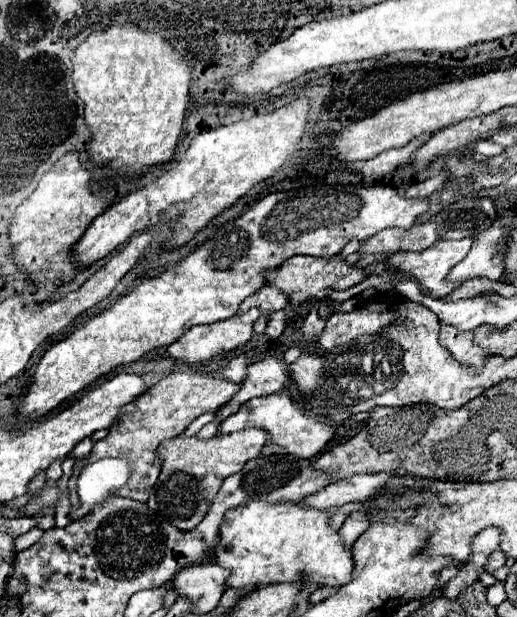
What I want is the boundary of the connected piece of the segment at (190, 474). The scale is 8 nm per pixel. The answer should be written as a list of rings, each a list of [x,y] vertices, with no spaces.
[[[245,428],[231,434],[217,434],[213,438],[199,438],[179,434],[171,440],[165,440],[159,446],[159,456],[163,458],[163,468],[157,484],[151,490],[147,506],[157,512],[161,518],[169,520],[181,530],[193,530],[207,510],[211,508],[223,480],[231,474],[237,474],[247,460],[257,458],[267,442],[267,432],[261,428]]]

